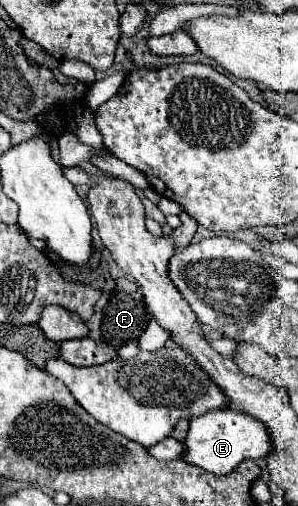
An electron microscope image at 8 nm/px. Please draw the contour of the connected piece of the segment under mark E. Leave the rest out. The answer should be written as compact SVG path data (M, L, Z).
M224 408L204 412L188 422L182 458L188 464L194 464L210 474L228 474L246 458L264 458L268 454L268 448L272 448L272 444L268 444L268 432L262 424L258 424L258 420L252 420L252 416L240 416L240 412Z

